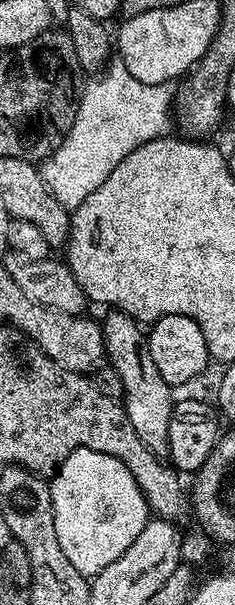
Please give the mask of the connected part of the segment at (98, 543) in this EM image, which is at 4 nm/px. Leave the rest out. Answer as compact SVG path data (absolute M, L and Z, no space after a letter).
M78 448L66 456L50 485L58 545L66 560L89 580L100 574L102 568L114 564L114 560L138 540L138 532L150 521L150 511L138 488L138 480L134 480L130 468L114 456Z

